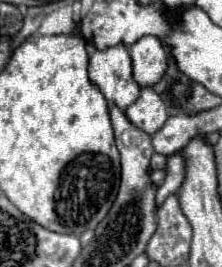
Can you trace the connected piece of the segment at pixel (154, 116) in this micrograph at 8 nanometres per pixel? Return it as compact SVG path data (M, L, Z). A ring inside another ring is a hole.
M142 87L140 97L124 113L132 125L146 131L148 135L154 135L168 119L166 103L150 87Z

